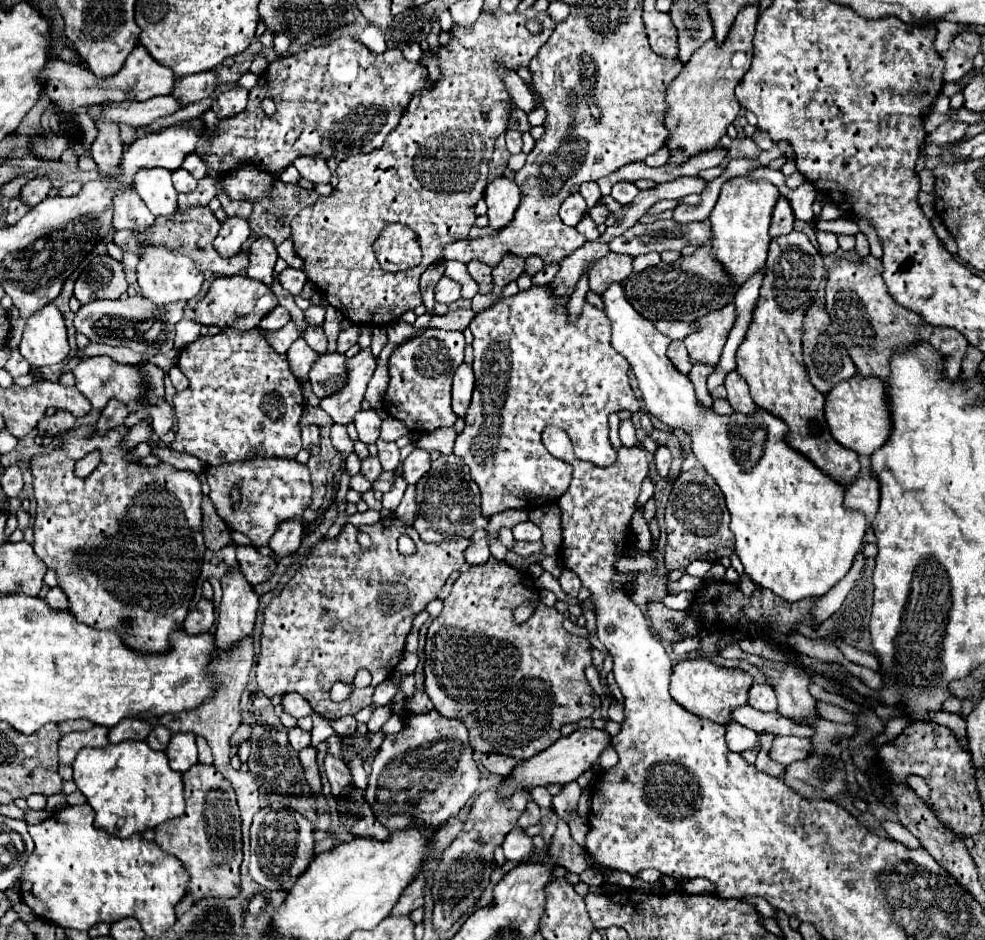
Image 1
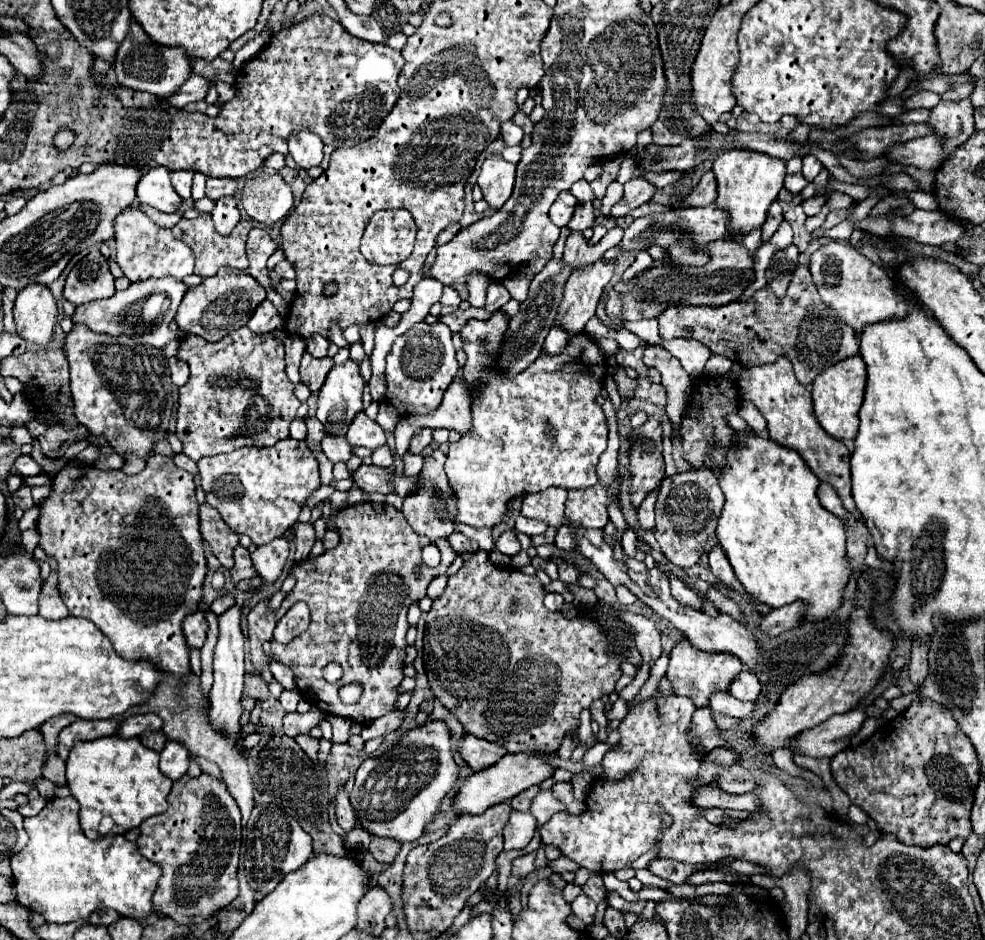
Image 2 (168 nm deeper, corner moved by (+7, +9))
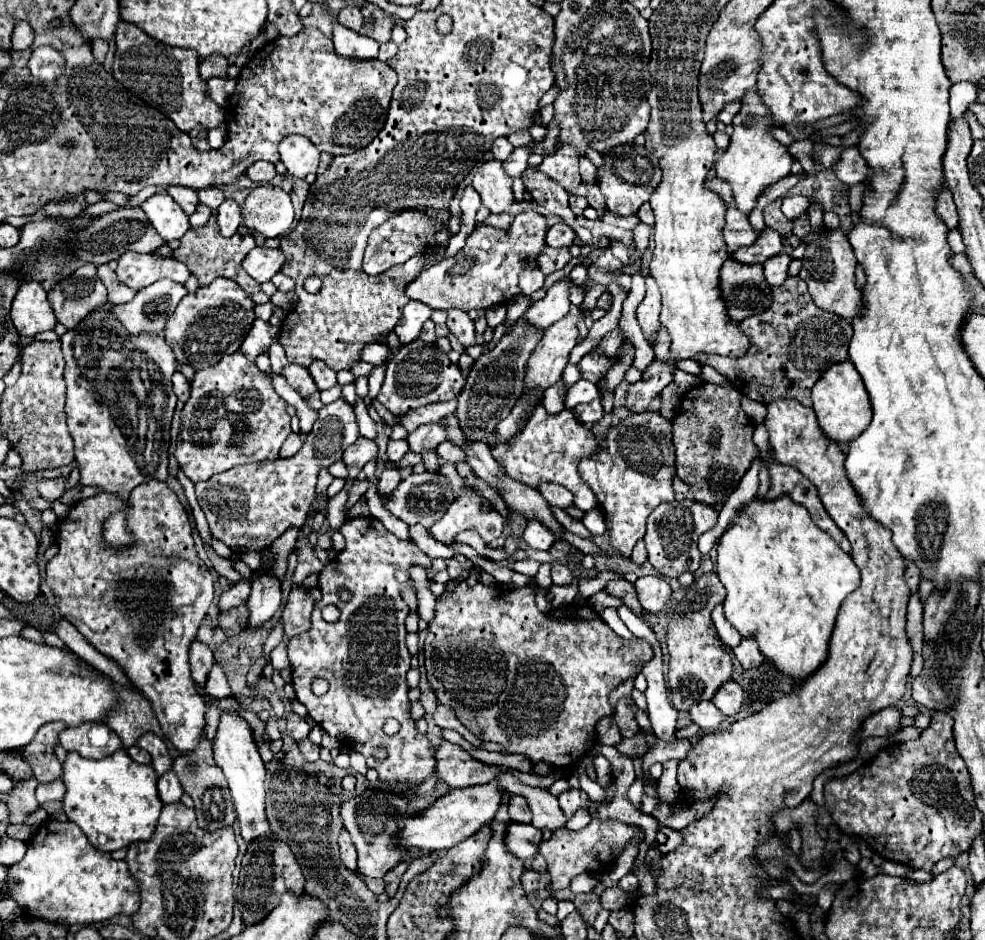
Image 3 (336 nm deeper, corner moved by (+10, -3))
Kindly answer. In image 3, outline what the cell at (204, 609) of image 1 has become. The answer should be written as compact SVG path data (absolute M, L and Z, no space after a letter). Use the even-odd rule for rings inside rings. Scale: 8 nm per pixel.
M194 642L190 648L190 668L192 668L192 680L198 688L206 686L208 672L212 666L214 666L212 650L202 642Z

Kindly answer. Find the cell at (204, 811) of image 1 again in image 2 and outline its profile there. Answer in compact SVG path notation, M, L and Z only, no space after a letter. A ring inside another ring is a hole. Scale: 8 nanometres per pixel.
M205 772L197 778L185 774L181 780L175 780L167 812L151 816L139 830L139 852L163 868L153 896L155 912L163 912L179 924L203 922L237 898L241 814L221 780Z

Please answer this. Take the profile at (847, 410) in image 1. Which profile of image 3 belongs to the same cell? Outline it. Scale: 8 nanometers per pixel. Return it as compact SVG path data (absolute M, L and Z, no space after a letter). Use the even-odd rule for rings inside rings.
M844 360L828 368L828 372L820 376L820 380L812 388L812 402L814 402L814 412L818 416L820 428L830 440L838 444L850 442L856 436L860 436L872 420L872 404L868 400L868 392L864 388L864 382L860 380L860 374L856 372L856 368L852 368L850 360Z

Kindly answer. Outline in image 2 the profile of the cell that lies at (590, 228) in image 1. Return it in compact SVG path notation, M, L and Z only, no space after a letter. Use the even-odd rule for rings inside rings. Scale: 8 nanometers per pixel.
M571 232L567 236L567 244L565 244L565 262L573 268L583 268L587 264L593 264L595 260L599 260L605 252L599 252L597 246L589 248L587 238L581 232Z

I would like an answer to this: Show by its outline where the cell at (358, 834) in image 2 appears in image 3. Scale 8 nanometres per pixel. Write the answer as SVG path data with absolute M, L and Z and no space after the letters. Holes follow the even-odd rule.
M357 872L356 874L360 879L362 879L365 882L368 889L372 891L374 894L379 895L385 892L385 883L383 879L360 876L360 874L358 874Z

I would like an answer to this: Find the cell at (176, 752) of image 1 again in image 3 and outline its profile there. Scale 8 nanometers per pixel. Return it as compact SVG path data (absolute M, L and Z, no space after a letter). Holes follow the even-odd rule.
M166 772L158 780L158 792L160 792L162 804L174 804L174 802L180 800L182 788L180 788L180 782L176 780L176 774L174 772Z

